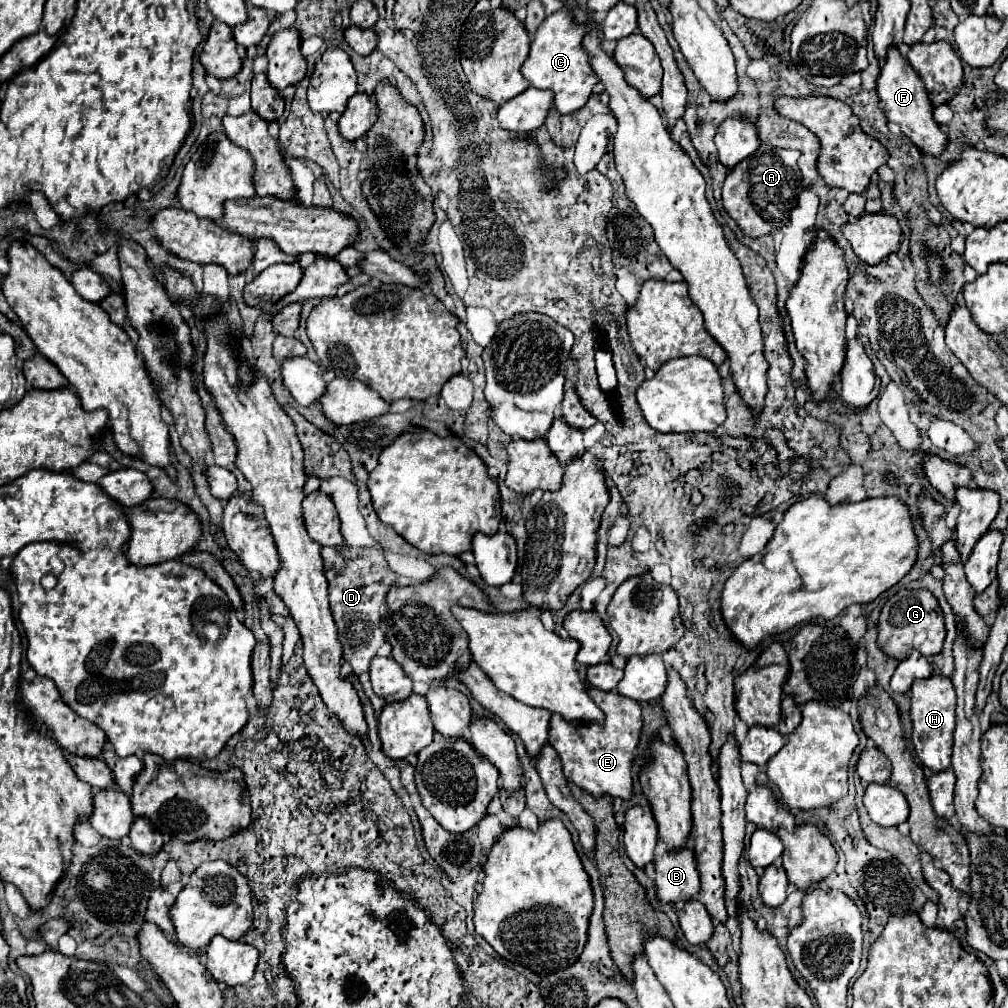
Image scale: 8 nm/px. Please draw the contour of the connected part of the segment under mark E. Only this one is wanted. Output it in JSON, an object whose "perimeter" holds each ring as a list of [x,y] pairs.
{"perimeter":[[[589,688],[589,696],[595,700],[599,708],[605,712],[605,726],[593,722],[569,722],[553,714],[549,744],[557,750],[565,778],[575,786],[587,790],[595,798],[611,796],[627,800],[633,794],[633,776],[631,766],[635,760],[635,748],[639,744],[643,718],[641,706],[633,698],[619,696],[615,692],[601,692],[597,688]]]}

